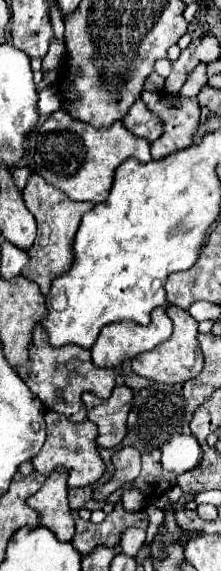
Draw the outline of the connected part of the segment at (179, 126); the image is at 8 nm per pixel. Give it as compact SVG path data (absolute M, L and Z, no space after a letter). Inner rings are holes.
M143 92L143 100L153 114L163 120L163 134L153 142L153 158L165 158L167 154L187 148L193 142L193 134L201 124L200 105L197 98L185 98L181 94Z

